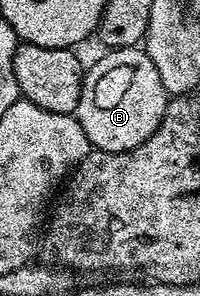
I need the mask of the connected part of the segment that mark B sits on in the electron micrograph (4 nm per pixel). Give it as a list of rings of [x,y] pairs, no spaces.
[[[135,46],[109,49],[84,76],[82,96],[74,117],[86,132],[89,147],[106,152],[126,152],[138,148],[162,124],[170,95],[154,68],[147,50]]]

